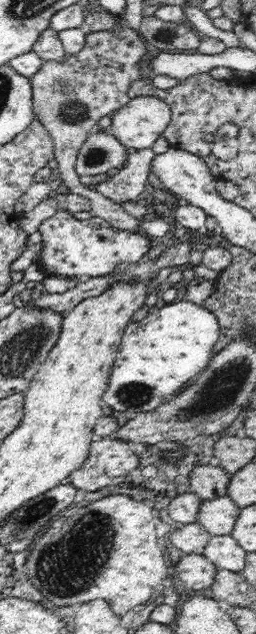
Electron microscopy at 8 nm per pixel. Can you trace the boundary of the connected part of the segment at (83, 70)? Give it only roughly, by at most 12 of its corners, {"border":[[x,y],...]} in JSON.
{"border":[[118,22],[76,54],[43,60],[32,112],[56,169],[95,217],[149,238],[142,220],[79,182],[98,120],[128,104],[152,49]]}

